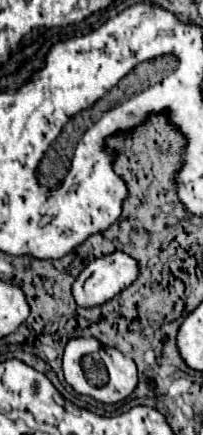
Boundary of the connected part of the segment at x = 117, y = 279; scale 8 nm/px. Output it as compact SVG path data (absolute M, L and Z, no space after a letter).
M113 252L89 262L73 284L75 302L83 308L99 306L127 286L131 286L139 276L137 260L125 252Z

